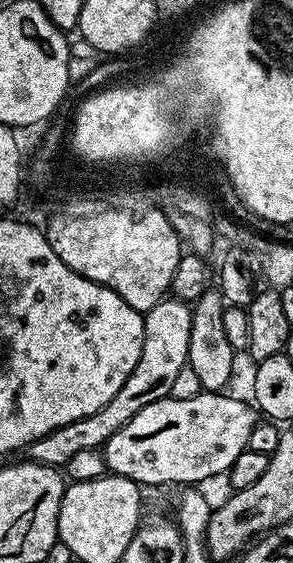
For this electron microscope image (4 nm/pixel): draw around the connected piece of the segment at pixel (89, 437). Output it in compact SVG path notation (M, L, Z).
M165 297L160 303L153 305L153 309L143 315L141 357L133 373L129 373L125 385L117 389L113 401L109 401L109 405L97 409L97 413L89 417L78 419L69 425L61 425L47 435L40 435L37 441L25 448L26 458L46 467L66 468L70 458L81 453L81 449L102 448L103 444L109 441L109 437L113 437L113 433L117 433L121 425L133 421L133 417L137 417L137 413L141 413L145 405L153 405L153 401L168 398L173 389L173 381L177 381L181 369L188 367L189 333L193 329L192 310L192 304L174 297Z

